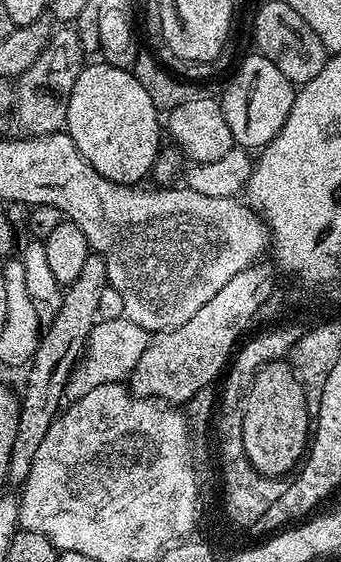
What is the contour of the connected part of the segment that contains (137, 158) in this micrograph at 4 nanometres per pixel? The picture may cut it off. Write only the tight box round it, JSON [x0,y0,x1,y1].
[65,62,163,185]

